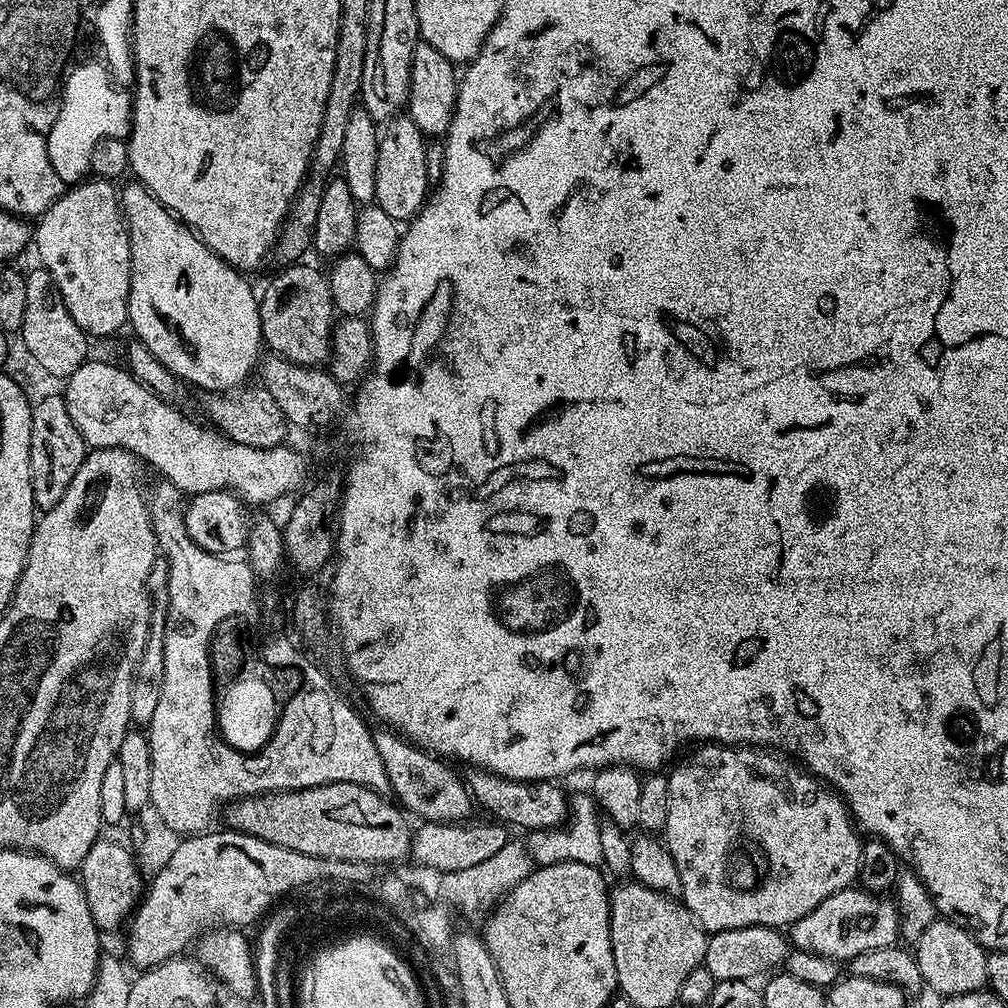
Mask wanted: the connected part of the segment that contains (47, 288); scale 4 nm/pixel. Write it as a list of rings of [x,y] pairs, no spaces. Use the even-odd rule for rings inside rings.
[[[36,266],[36,269],[25,275],[26,282],[26,318],[22,322],[19,334],[25,339],[27,349],[34,354],[35,360],[51,374],[65,378],[74,374],[78,366],[82,366],[85,360],[89,359],[88,343],[90,337],[83,332],[70,318],[70,310],[62,302],[62,294],[54,282],[54,278],[43,266]]]

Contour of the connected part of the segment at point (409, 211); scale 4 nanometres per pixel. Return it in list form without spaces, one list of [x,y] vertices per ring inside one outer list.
[[[401,114],[395,120],[388,121],[383,129],[378,150],[378,170],[374,190],[376,191],[375,204],[382,210],[386,210],[390,219],[397,222],[411,220],[420,205],[430,195],[427,178],[426,137],[407,114]]]

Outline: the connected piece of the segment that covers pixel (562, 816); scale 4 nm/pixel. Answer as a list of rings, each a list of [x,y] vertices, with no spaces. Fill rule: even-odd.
[[[472,770],[469,773],[466,783],[473,801],[479,807],[481,804],[492,815],[489,817],[505,825],[517,824],[525,830],[553,830],[559,829],[569,819],[570,796],[559,783],[546,780],[504,780],[498,774],[483,770]]]

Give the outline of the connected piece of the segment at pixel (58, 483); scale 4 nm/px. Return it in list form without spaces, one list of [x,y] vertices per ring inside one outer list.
[[[63,395],[45,398],[32,404],[32,421],[30,422],[30,478],[34,490],[34,502],[37,509],[47,510],[62,502],[62,494],[74,482],[74,474],[82,466],[86,455],[86,445],[82,434],[78,434],[78,426],[74,426],[74,418],[70,418],[70,410],[66,408]]]

